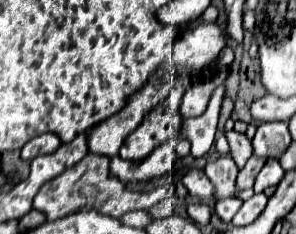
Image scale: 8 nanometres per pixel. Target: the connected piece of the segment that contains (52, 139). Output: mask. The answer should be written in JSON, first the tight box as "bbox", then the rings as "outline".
{"bbox":[21,134,61,160],"outline":[[[41,134],[37,138],[33,138],[31,142],[27,142],[21,150],[21,158],[23,160],[33,160],[41,154],[51,154],[53,150],[57,150],[61,146],[61,138],[57,138],[57,134]]]}

